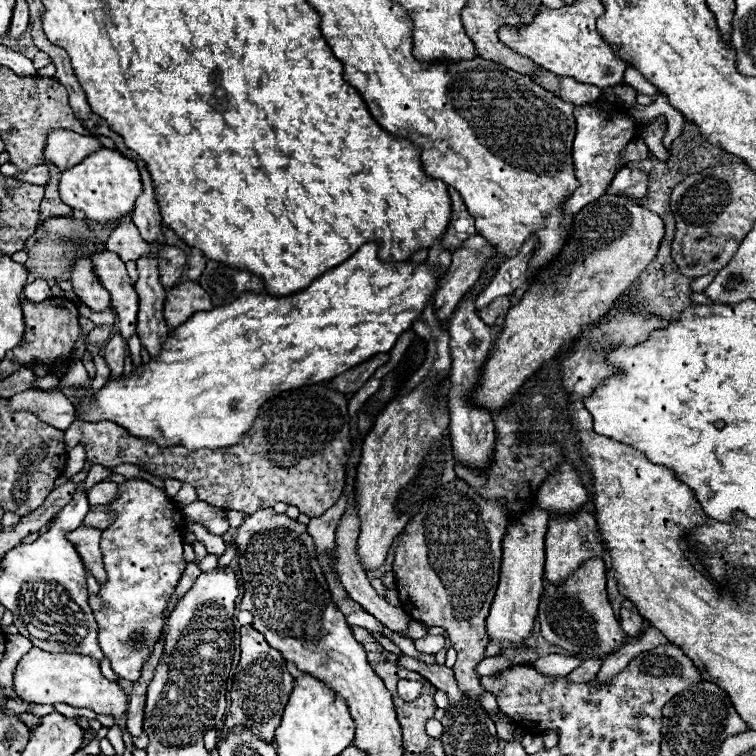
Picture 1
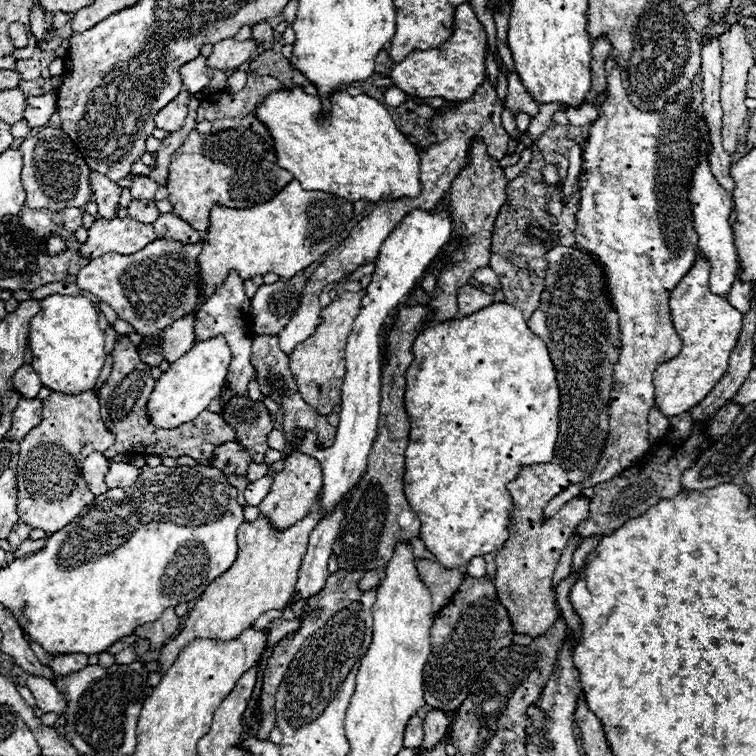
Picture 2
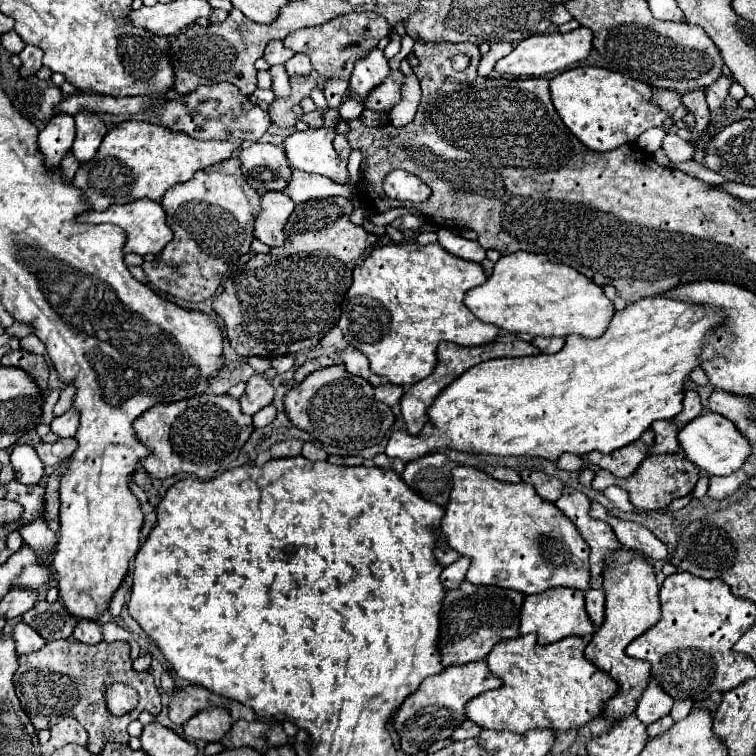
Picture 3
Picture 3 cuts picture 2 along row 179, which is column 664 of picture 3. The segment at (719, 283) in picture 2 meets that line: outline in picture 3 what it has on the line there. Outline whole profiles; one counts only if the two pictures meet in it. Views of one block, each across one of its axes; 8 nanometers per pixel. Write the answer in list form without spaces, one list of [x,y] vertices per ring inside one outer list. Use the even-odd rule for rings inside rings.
[[[648,684],[648,688],[644,690],[640,702],[638,702],[638,708],[636,708],[636,716],[640,722],[644,724],[652,724],[654,720],[670,714],[670,708],[672,708],[674,700],[672,696],[668,696],[666,692],[662,692],[656,684]]]

